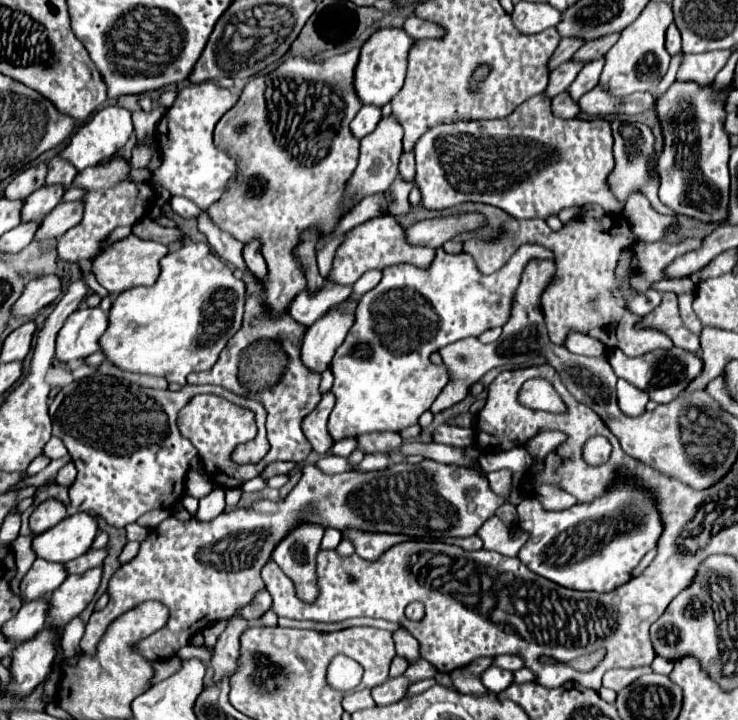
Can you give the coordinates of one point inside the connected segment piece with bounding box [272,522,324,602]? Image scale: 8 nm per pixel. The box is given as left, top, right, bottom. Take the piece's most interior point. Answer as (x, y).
(296, 554)

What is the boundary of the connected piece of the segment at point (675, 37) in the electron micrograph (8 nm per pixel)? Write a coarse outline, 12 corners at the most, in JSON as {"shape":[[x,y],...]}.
{"shape":[[676,24],[666,30],[666,50],[680,52],[680,32]]}

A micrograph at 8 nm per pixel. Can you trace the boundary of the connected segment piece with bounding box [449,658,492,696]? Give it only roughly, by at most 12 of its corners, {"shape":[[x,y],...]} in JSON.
{"shape":[[478,658],[449,675],[462,694],[486,696],[478,682],[492,658]]}

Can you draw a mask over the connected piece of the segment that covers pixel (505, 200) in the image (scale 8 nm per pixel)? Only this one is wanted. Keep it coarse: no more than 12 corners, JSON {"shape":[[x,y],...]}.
{"shape":[[544,94],[500,120],[430,128],[422,204],[514,218],[620,204],[604,118]]}

